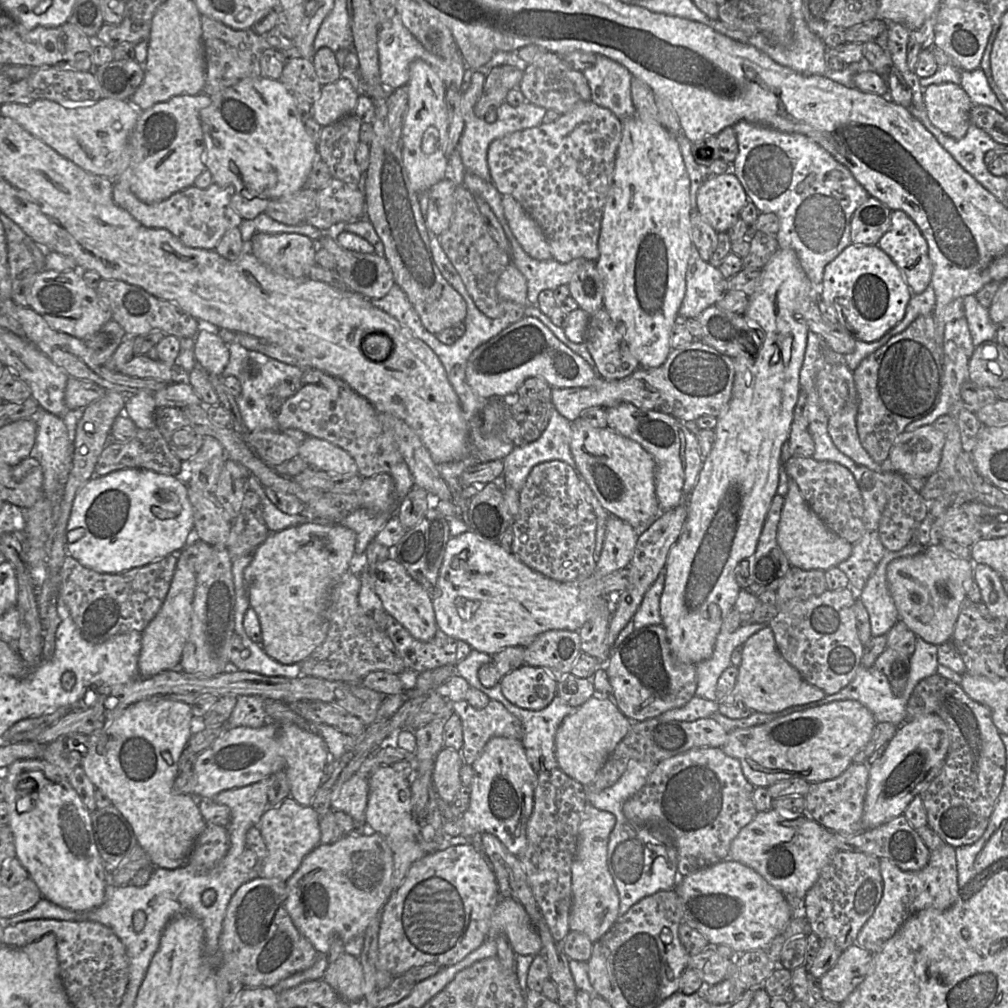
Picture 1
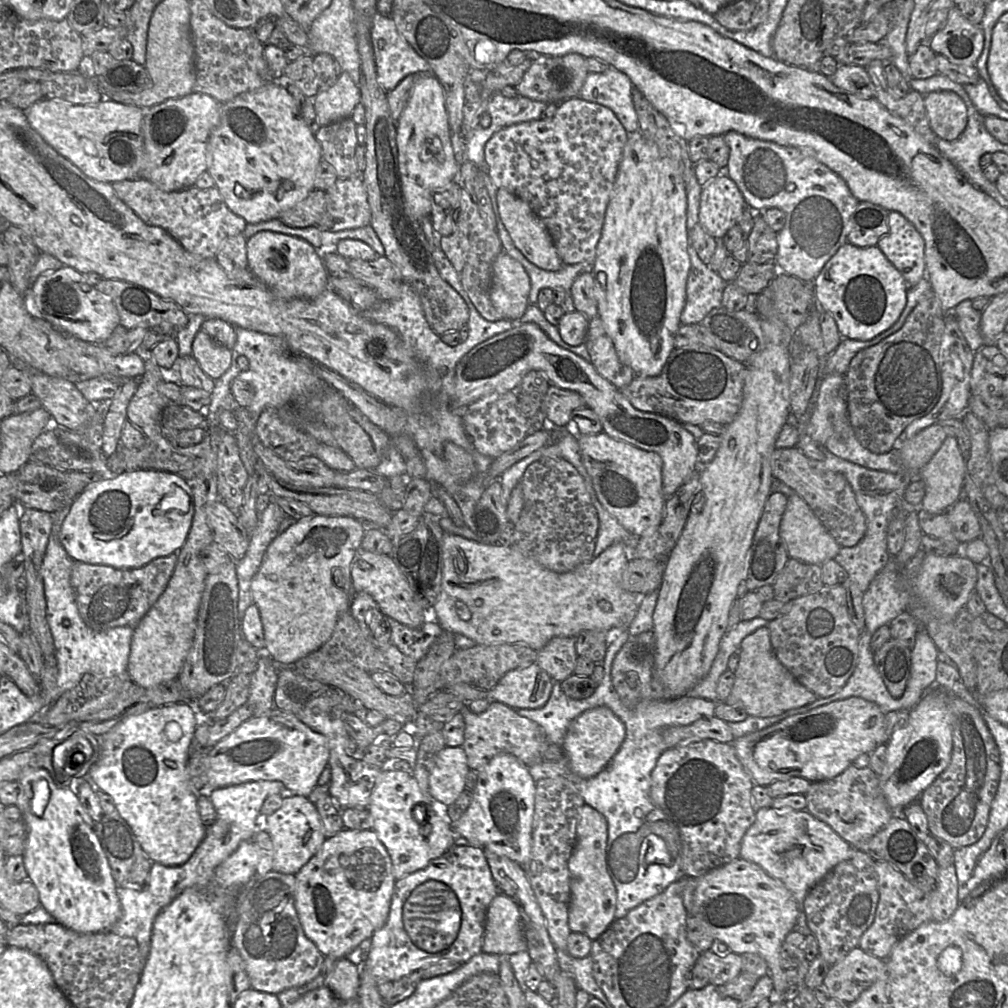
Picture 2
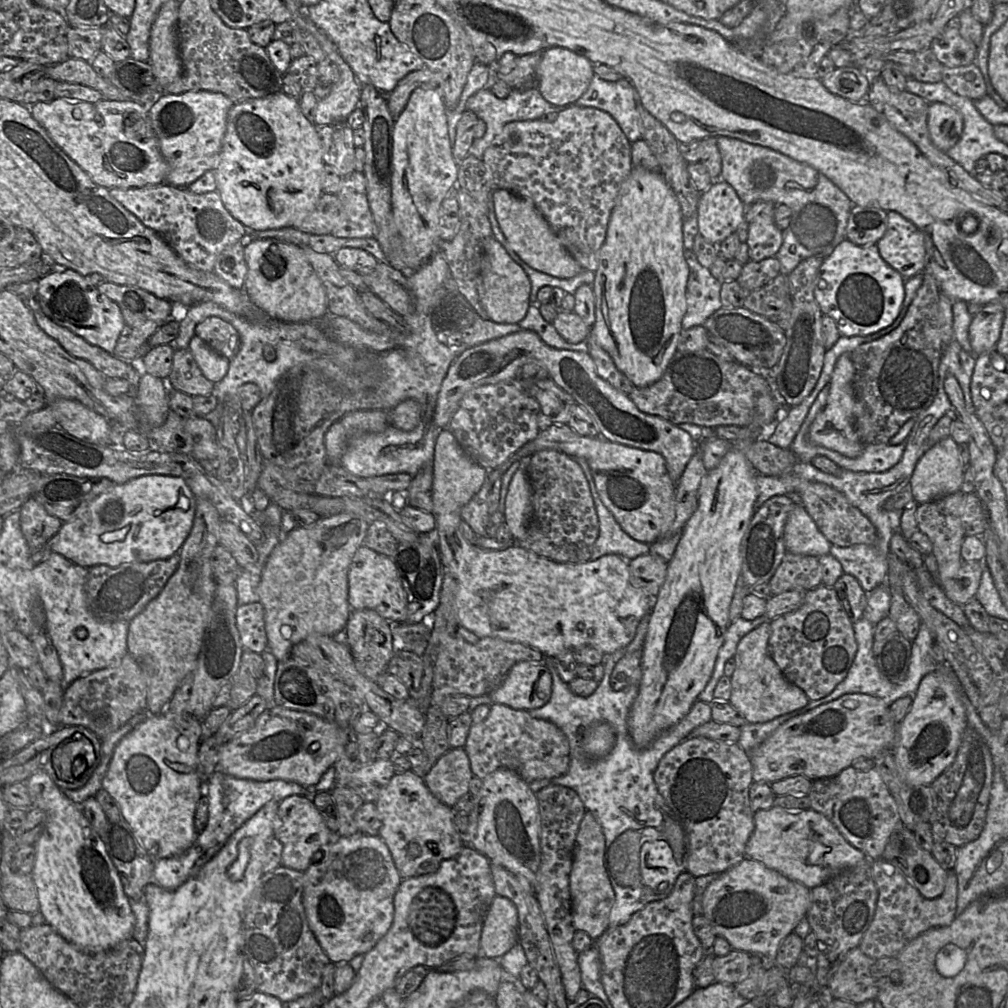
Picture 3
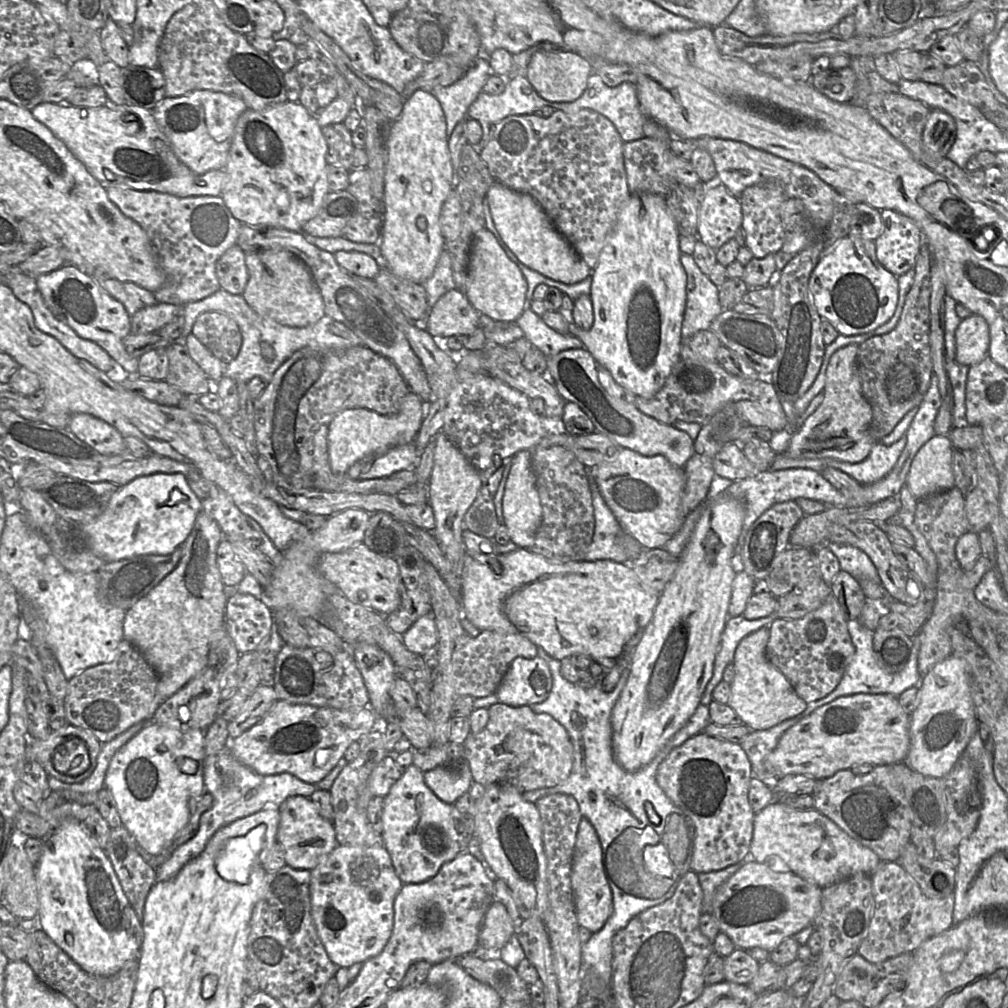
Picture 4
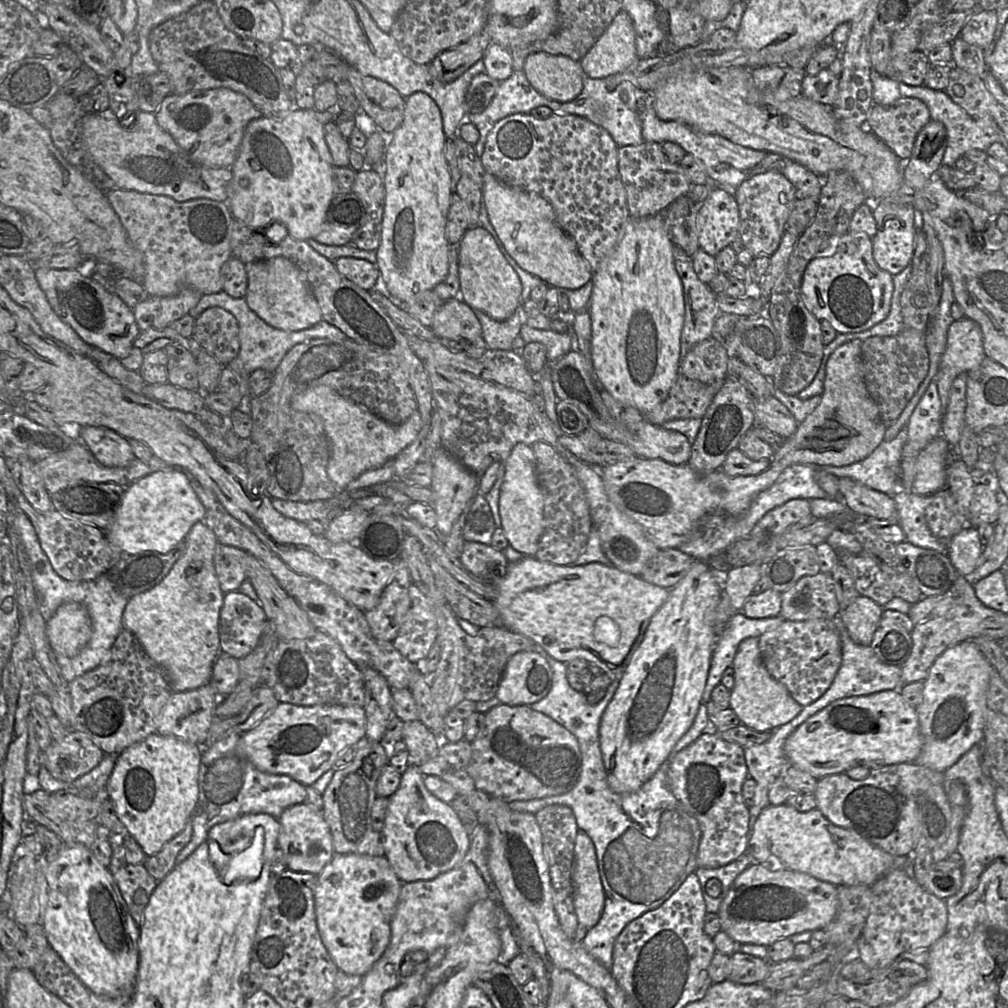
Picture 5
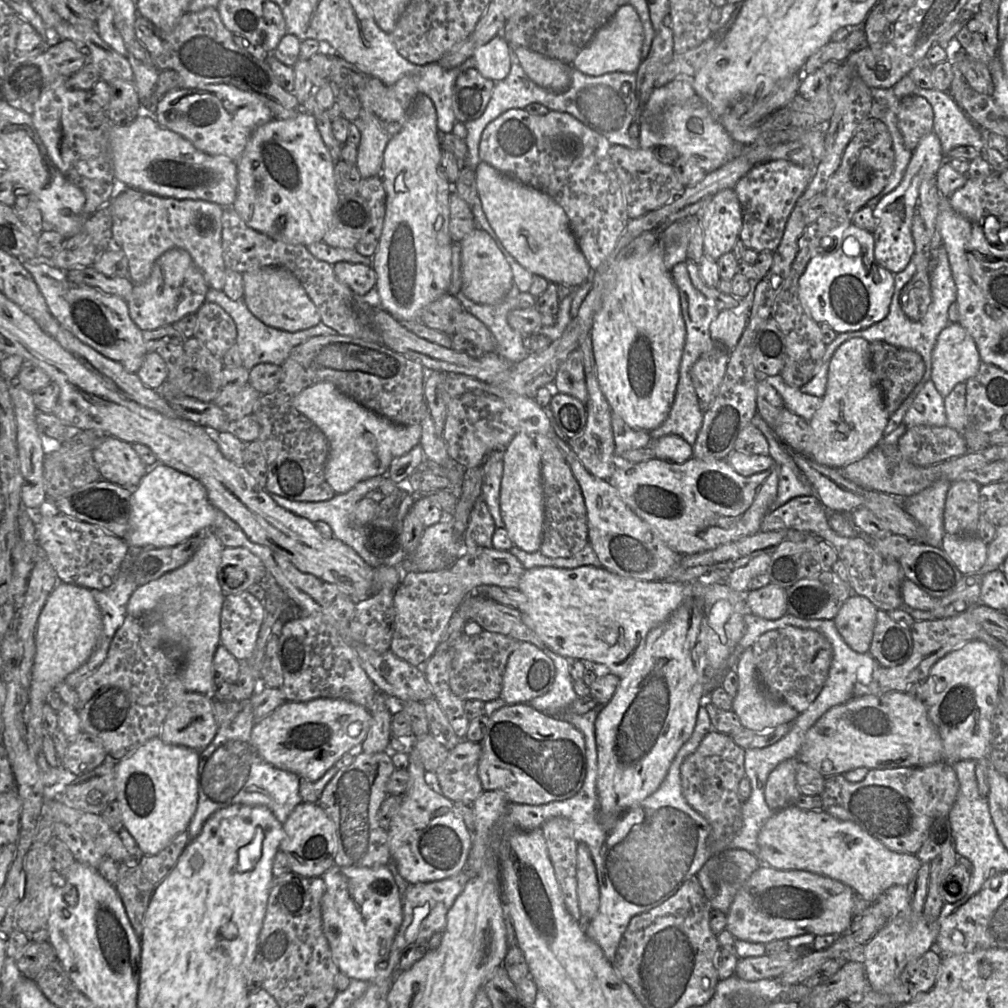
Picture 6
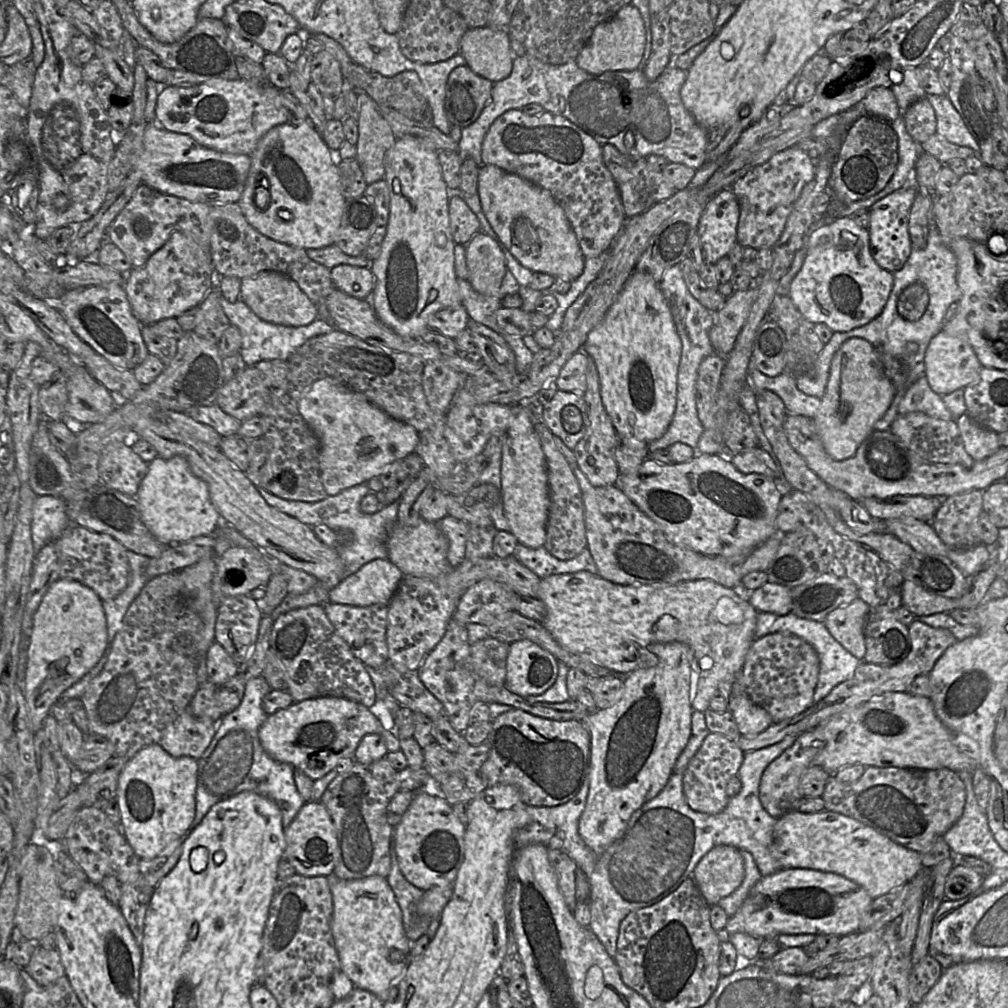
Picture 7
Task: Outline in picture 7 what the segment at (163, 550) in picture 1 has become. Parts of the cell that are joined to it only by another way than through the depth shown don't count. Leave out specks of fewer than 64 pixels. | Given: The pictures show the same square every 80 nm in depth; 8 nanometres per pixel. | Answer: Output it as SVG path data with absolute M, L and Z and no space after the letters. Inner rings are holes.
M158 456L148 463L148 472L140 484L136 499L144 524L159 542L167 546L212 535L222 521L210 499L207 483L193 474L188 461L182 456L169 459Z

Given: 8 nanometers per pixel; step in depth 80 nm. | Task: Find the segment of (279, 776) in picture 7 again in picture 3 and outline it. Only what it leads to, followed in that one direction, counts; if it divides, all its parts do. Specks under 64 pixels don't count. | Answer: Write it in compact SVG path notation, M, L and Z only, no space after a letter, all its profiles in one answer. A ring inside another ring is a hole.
M215 770L207 782L202 783L201 793L209 799L208 822L194 844L182 854L154 860L153 882L166 890L176 890L189 879L196 877L202 867L226 844L231 835L266 803L280 802L295 794L311 797L314 794L314 788L307 788L282 779L268 781L241 779Z

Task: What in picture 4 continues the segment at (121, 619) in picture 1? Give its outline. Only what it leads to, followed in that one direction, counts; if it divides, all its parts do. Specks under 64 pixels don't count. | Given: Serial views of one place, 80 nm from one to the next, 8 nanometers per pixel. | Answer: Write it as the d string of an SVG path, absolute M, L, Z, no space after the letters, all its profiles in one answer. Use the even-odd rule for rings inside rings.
M181 546L169 555L142 555L114 562L106 562L98 570L99 597L112 606L128 610L139 599L157 586L179 563L182 556Z

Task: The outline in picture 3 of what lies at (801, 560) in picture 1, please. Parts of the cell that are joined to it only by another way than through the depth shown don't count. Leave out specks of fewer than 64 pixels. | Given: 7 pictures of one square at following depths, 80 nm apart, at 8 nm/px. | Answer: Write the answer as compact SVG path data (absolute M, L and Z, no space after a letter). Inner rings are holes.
M795 504L784 527L788 552L820 557L830 553L832 544L821 533L804 505Z

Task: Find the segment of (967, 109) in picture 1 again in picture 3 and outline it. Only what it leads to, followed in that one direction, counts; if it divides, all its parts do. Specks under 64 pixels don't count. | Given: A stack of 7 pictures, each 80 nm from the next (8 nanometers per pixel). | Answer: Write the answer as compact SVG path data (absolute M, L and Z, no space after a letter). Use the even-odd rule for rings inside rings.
M933 102L928 107L927 125L932 143L946 153L962 134L963 117L954 107Z

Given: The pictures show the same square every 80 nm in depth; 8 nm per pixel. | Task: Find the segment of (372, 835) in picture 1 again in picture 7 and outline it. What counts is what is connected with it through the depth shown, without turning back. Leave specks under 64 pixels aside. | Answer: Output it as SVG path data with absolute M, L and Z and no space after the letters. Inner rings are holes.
M332 873L328 879L333 898L331 931L340 970L355 987L371 992L383 1003L395 1000L398 981L411 960L412 942L406 935L402 912L387 878L341 880Z

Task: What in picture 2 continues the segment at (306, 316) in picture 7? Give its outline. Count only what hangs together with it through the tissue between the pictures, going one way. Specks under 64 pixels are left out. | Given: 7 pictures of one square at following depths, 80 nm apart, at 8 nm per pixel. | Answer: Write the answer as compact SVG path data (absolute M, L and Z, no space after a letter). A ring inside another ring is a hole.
M261 231L247 239L246 250L249 271L283 300L314 299L328 290L329 273L322 254L299 237Z

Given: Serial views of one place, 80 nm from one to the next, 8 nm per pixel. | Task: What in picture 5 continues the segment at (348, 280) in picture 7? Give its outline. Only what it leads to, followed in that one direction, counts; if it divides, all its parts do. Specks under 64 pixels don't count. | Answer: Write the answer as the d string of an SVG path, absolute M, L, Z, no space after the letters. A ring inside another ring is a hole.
M340 257L334 263L340 274L362 289L372 291L379 286L380 272L375 264L354 257Z

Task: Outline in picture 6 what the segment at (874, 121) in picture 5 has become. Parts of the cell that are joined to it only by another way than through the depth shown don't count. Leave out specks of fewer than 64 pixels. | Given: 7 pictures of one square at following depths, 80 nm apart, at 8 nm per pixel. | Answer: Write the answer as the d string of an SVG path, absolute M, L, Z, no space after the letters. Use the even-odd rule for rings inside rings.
M907 96L898 106L897 123L905 147L913 152L920 141L933 132L933 109L925 98Z

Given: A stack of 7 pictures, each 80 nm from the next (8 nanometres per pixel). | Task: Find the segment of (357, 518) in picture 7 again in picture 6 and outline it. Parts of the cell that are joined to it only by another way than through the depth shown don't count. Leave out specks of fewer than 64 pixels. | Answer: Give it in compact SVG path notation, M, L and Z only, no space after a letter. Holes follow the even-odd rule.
M374 476L365 480L358 482L354 487L352 487L348 492L343 494L336 494L333 498L326 501L320 502L301 502L301 501L291 501L281 496L273 493L268 493L271 499L280 507L285 510L298 515L300 517L306 518L312 523L317 521L323 521L327 523L333 533L333 536L350 546L367 564L376 568L380 565L390 565L399 566L404 559L403 550L399 550L398 553L388 557L387 559L378 559L369 554L365 547L366 538L366 527L365 526L355 526L350 523L350 516L355 510L357 503L365 497L365 495L373 490L378 489L383 476Z

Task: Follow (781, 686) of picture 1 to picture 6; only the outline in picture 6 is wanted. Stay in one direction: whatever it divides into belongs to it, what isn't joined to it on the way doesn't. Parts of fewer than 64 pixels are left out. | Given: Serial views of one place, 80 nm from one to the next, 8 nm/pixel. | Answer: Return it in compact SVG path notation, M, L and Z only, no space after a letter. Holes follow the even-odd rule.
M752 647L746 648L736 661L734 666L738 676L737 694L732 699L732 711L736 713L743 728L763 732L774 727L792 723L799 713L791 706L773 700L767 696L759 682Z

